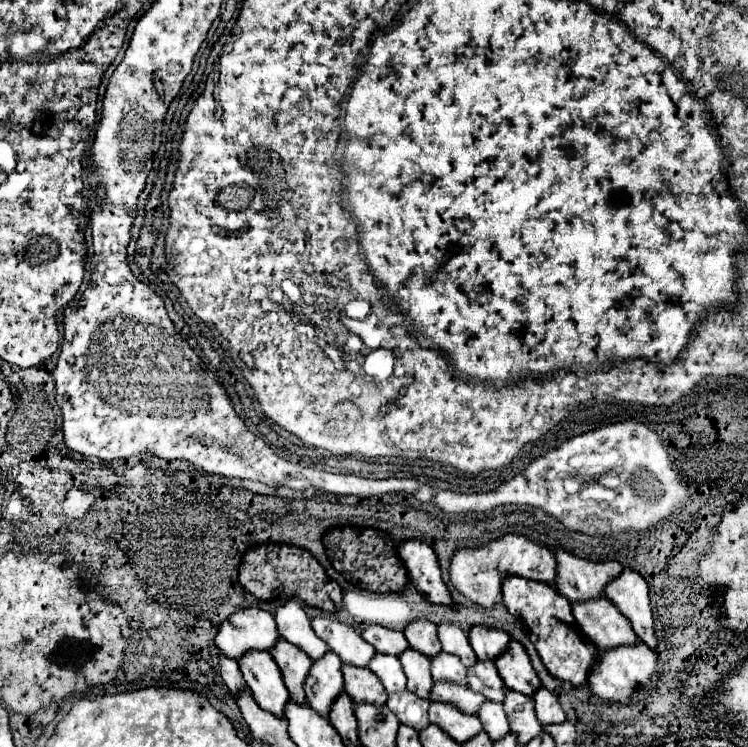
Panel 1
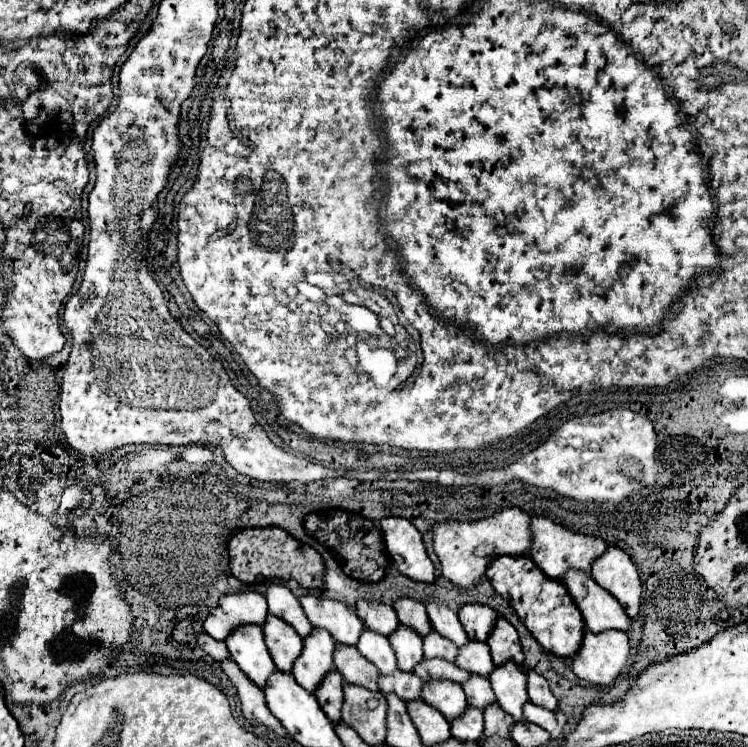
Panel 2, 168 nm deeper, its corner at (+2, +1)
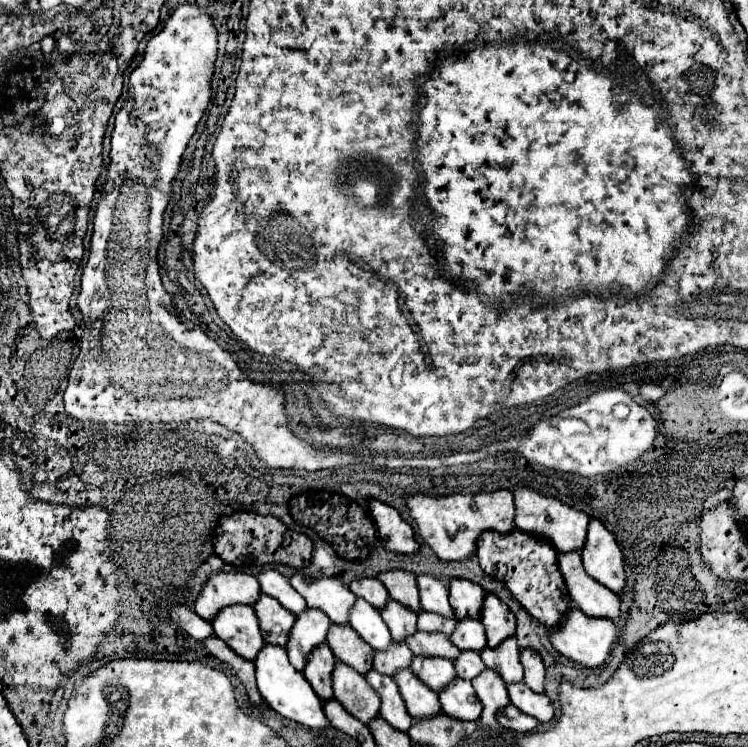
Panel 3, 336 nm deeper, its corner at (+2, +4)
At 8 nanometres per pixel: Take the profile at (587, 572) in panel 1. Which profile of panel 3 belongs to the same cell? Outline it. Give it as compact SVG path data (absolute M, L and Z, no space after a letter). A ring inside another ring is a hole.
M521 484L513 490L513 496L515 496L515 510L517 510L517 516L515 516L517 530L547 540L561 554L583 550L585 538L587 538L587 528L589 528L589 516L587 514L573 510L573 508L561 504L559 500L543 496L543 494L539 494L527 486L521 486Z

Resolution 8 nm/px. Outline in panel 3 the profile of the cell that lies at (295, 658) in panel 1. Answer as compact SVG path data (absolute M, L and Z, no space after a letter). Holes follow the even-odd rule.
M265 594L259 598L259 602L255 602L253 608L263 630L263 640L267 644L279 644L285 648L289 642L291 628L295 624L295 616L285 610L275 598L269 598Z

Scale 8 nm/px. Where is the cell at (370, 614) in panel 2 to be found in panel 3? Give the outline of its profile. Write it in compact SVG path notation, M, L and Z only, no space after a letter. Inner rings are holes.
M363 578L363 580L355 580L349 584L349 590L357 596L357 598L365 598L367 602L371 602L371 606L375 606L375 610L383 610L383 606L389 600L387 588L377 580L377 578Z

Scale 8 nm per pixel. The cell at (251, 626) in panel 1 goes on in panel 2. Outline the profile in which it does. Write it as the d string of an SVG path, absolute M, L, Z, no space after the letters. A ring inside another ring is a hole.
M237 591L227 593L219 599L219 605L209 611L203 629L223 641L235 627L245 623L263 625L267 617L267 601L257 591Z

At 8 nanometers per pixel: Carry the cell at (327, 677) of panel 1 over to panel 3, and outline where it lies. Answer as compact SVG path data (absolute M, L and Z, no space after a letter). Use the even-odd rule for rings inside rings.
M307 608L297 616L297 622L291 630L289 642L287 642L287 654L289 662L295 670L303 672L307 656L325 644L327 640L327 630L331 626L331 620L321 612L321 610L311 610Z

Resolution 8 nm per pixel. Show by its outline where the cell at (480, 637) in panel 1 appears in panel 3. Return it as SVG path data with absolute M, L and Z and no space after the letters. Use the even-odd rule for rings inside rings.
M457 578L451 580L449 602L451 602L451 608L457 616L457 620L479 618L485 596L487 594L479 584L473 584L473 582L467 582L467 580L457 580Z

